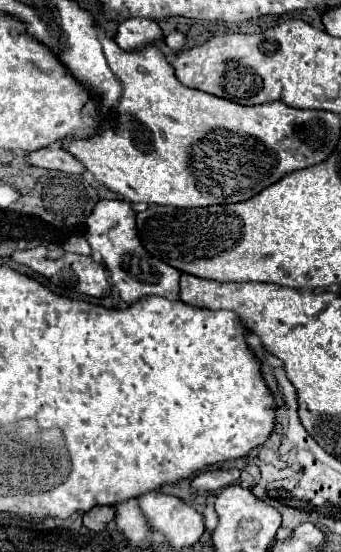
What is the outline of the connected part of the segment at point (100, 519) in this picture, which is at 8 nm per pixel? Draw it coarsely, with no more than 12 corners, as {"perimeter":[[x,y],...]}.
{"perimeter":[[95,507],[83,525],[99,533],[115,519],[115,507]]}

